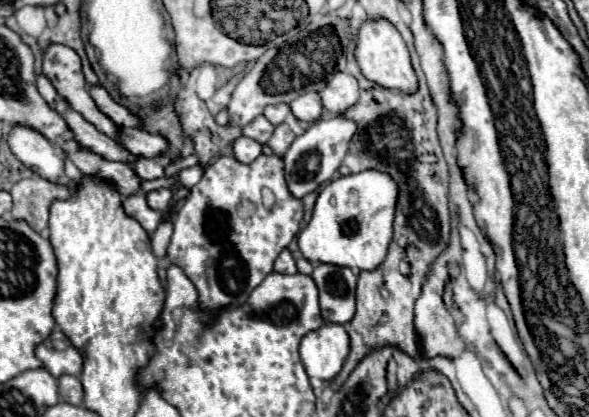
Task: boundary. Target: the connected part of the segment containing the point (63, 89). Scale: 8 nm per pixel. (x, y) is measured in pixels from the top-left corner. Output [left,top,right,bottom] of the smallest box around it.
[42,44,118,138]

